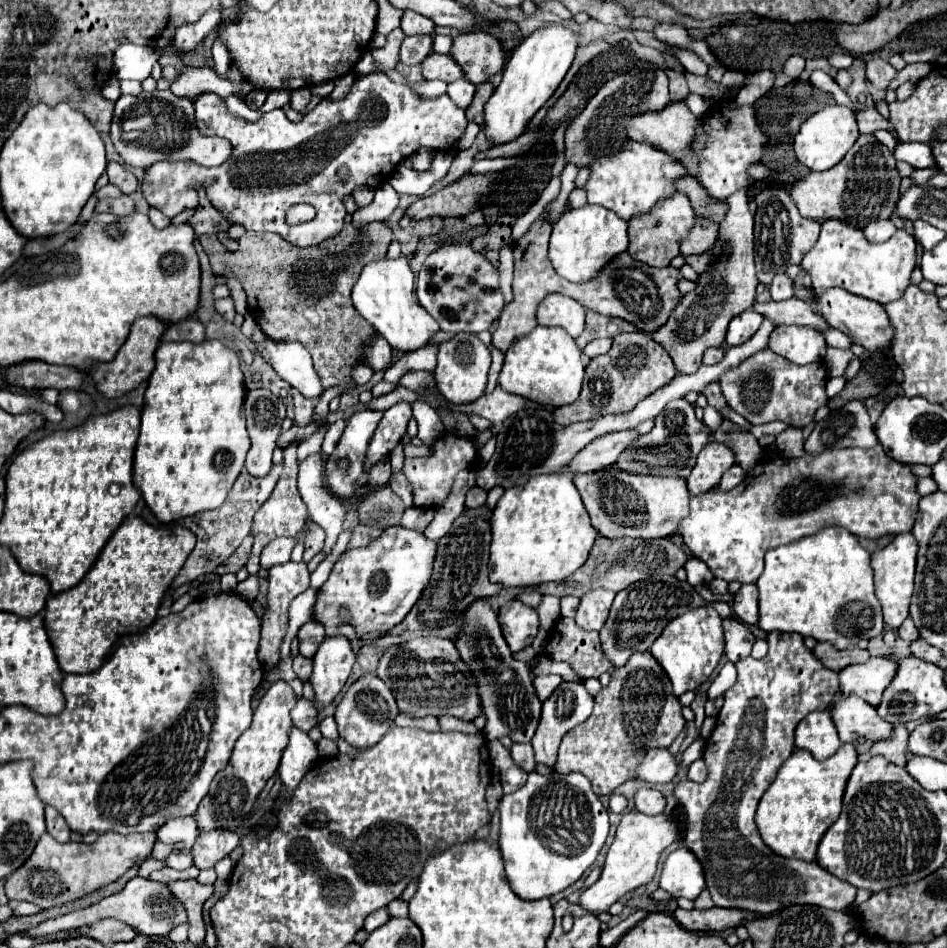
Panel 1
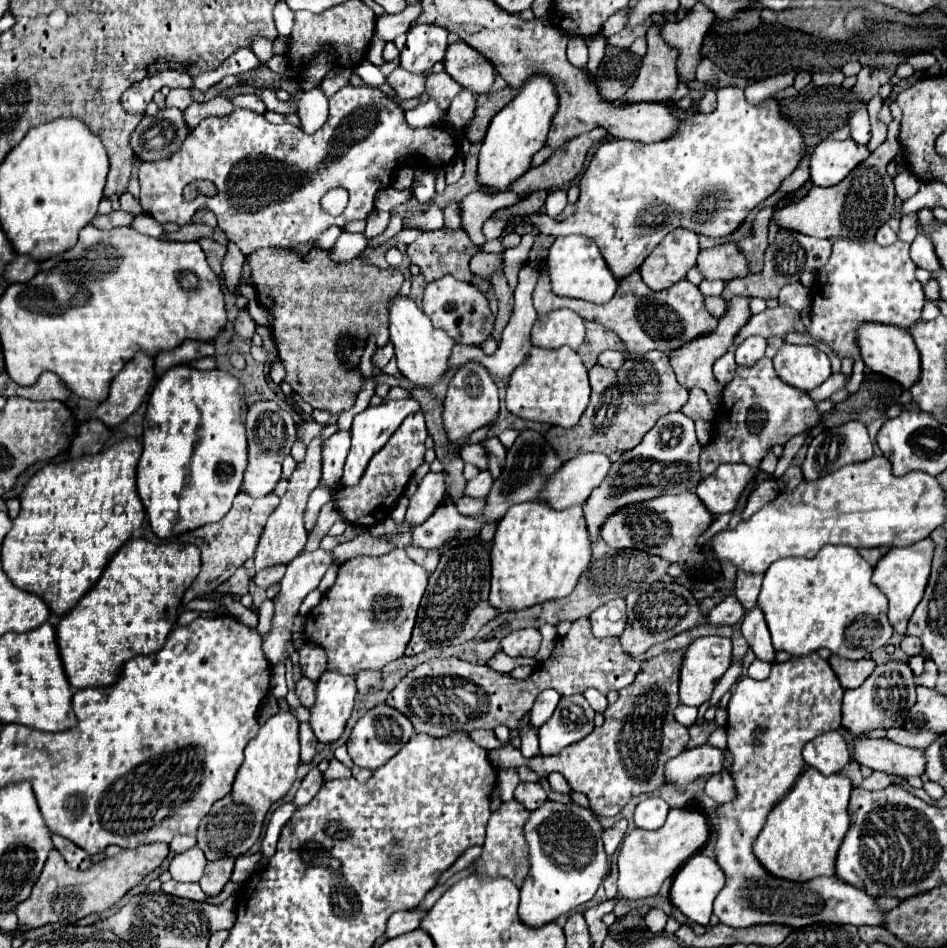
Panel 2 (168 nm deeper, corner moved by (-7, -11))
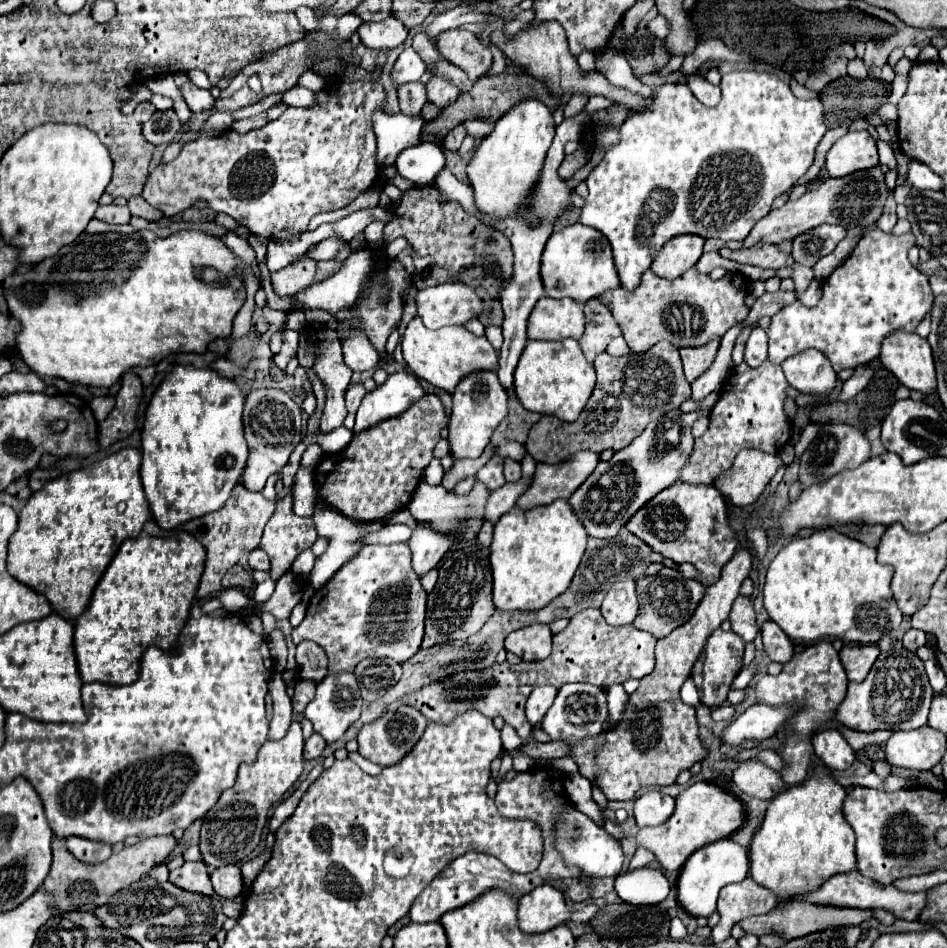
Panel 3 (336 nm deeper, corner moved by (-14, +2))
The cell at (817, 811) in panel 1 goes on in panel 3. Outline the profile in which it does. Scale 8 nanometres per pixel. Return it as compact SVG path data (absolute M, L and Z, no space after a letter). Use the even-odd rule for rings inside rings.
M816 766L802 784L776 794L748 848L750 876L786 902L794 894L818 888L828 876L854 870L854 830L842 810L844 798L846 788L824 766Z

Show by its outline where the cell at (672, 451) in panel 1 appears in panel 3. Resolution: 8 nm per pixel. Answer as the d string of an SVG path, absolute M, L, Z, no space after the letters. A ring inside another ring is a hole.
M674 408L662 418L650 422L646 430L634 438L624 450L616 452L608 462L600 462L592 476L570 496L570 504L594 538L612 538L616 532L630 520L630 516L642 508L652 496L672 486L680 478L680 470L688 464L694 436L692 424L696 422L698 412L682 412Z

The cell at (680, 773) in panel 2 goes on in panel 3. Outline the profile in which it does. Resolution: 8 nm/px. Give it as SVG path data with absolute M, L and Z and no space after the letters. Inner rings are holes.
M754 704L730 726L726 726L718 740L722 740L728 746L738 746L744 740L762 742L768 736L772 736L772 732L780 724L784 724L784 716L788 716L784 708L768 708L766 704Z

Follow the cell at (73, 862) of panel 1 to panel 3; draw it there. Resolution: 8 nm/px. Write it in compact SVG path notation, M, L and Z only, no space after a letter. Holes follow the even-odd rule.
M152 836L146 840L140 840L134 846L126 846L122 852L112 854L108 860L100 864L84 864L78 862L66 848L62 838L54 838L52 842L52 868L42 884L42 890L52 896L52 908L60 914L64 912L92 912L100 904L106 904L118 890L128 888L132 882L138 882L142 876L146 876L156 864L164 862L166 856L174 850L176 838L174 836Z

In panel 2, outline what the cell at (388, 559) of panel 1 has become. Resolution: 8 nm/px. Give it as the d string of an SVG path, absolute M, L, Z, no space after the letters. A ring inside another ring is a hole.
M393 549L381 557L375 555L359 555L345 565L339 567L339 575L335 585L323 593L319 605L309 611L305 619L303 639L305 643L313 643L325 649L327 653L327 669L337 669L345 675L357 675L363 669L383 669L387 663L405 655L405 647L411 639L411 631L415 625L419 601L427 589L429 575L427 571L411 561L405 549Z

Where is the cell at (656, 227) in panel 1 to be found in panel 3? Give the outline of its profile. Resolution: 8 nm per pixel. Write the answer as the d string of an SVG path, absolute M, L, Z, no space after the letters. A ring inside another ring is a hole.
M682 234L668 240L656 254L650 270L660 278L676 278L682 276L688 268L692 268L702 256L704 238L698 234Z

